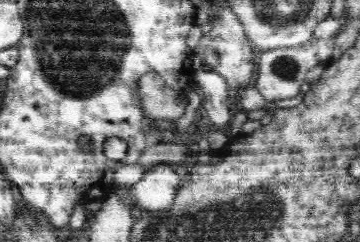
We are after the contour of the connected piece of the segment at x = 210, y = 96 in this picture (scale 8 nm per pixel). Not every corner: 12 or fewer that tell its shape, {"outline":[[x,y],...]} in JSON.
{"outline":[[215,71],[195,72],[202,104],[211,123],[229,126],[230,89]]}

